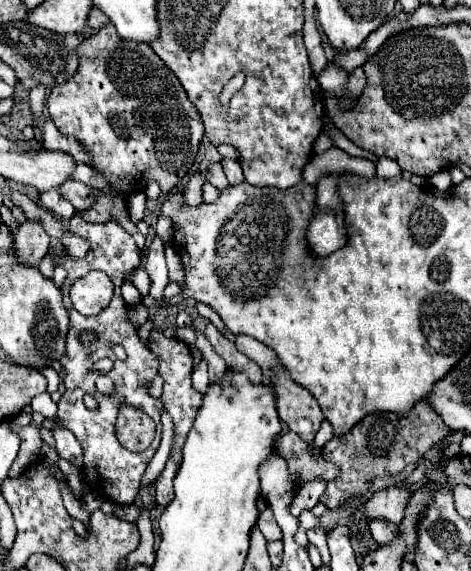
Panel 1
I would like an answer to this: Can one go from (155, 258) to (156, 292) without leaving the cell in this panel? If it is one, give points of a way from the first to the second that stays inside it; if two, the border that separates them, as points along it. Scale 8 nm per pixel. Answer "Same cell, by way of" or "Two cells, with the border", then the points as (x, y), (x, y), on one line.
Same cell, by way of (160, 270)

